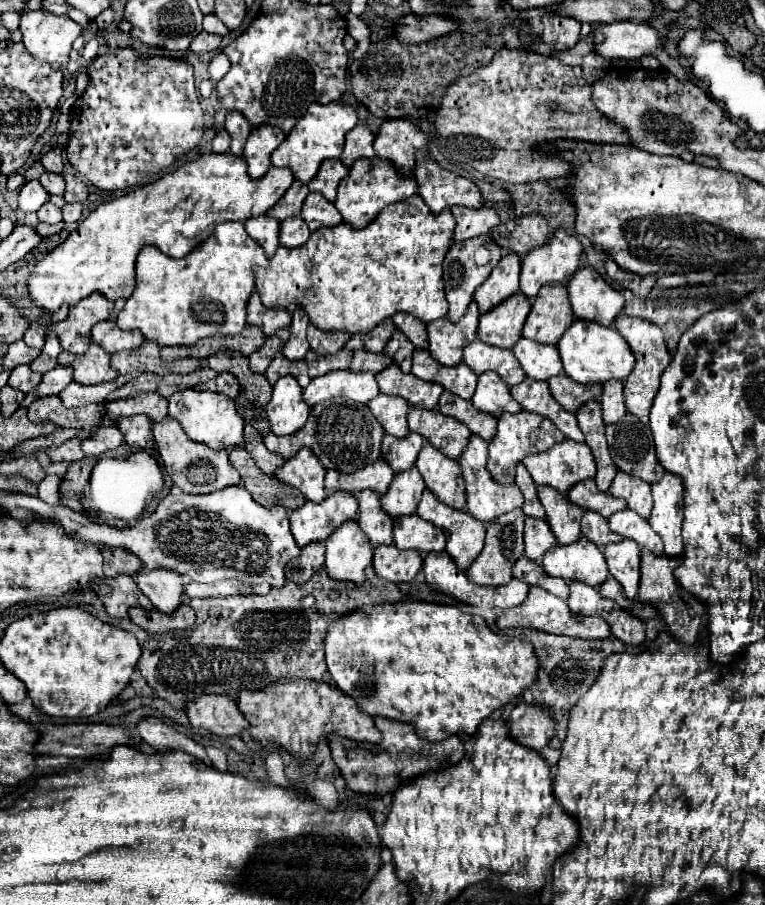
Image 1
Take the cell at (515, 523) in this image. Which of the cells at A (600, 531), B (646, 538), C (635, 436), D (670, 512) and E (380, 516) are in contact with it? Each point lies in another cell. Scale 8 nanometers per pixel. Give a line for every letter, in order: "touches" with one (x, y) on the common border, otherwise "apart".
A: apart
B: apart
C: apart
D: apart
E: apart

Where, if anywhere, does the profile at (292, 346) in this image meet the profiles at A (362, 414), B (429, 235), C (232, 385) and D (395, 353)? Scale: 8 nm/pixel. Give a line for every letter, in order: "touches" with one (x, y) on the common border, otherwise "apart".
A: apart
B: touches (304, 310)
C: apart
D: apart

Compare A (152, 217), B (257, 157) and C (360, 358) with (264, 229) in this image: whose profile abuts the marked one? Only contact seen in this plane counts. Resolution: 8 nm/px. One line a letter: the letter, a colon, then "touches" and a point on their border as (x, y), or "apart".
A: touches (254, 216)
B: apart
C: apart

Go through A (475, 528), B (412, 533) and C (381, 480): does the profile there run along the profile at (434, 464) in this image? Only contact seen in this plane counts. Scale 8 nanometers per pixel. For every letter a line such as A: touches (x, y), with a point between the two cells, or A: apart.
A: touches (443, 501)
B: apart
C: apart

